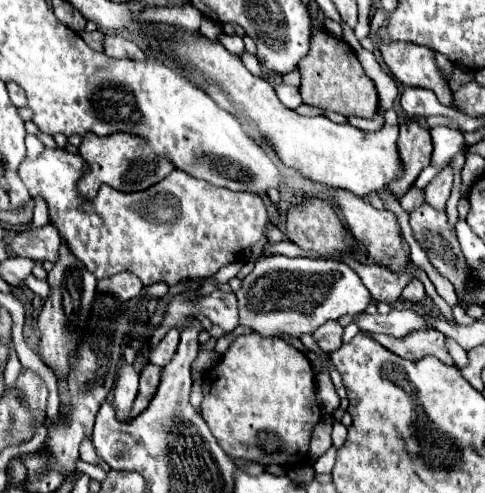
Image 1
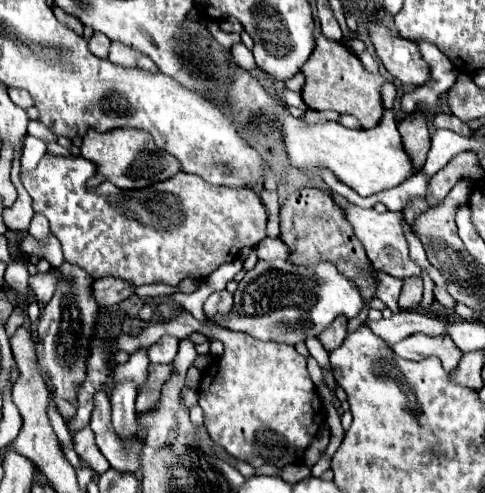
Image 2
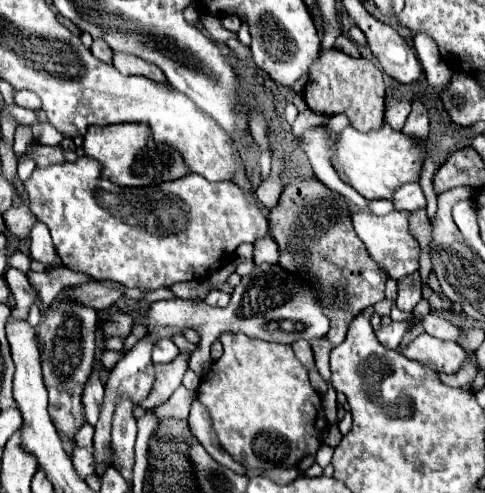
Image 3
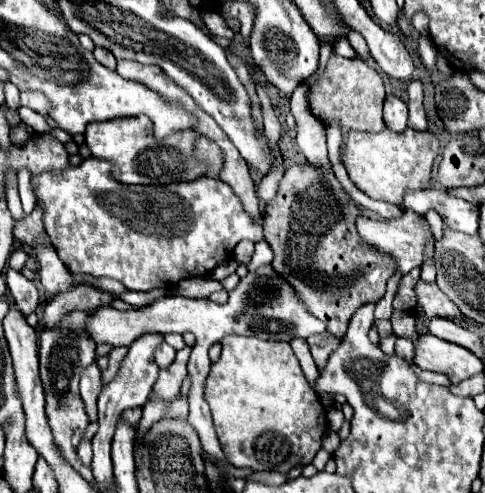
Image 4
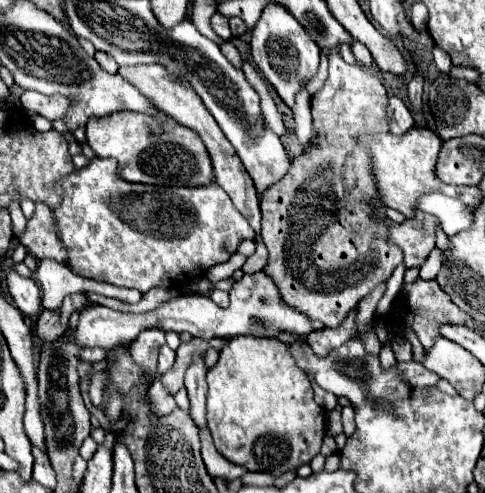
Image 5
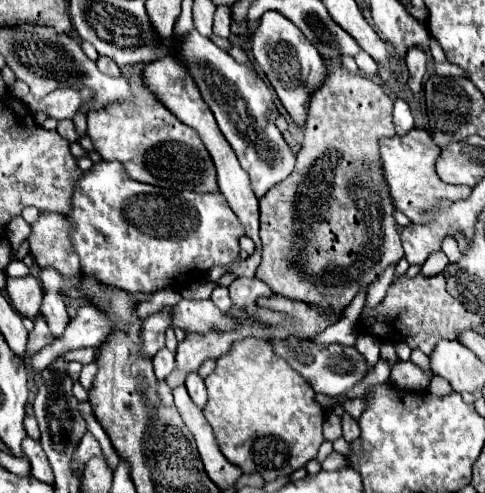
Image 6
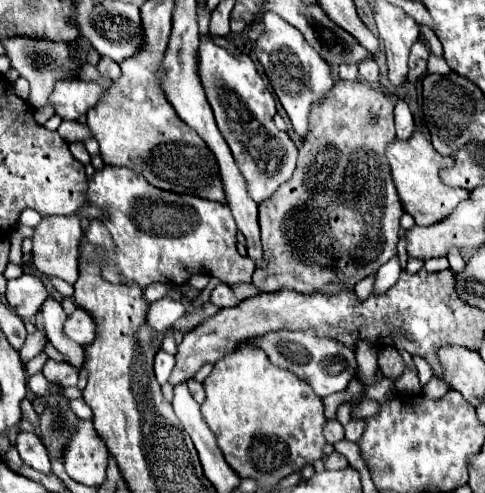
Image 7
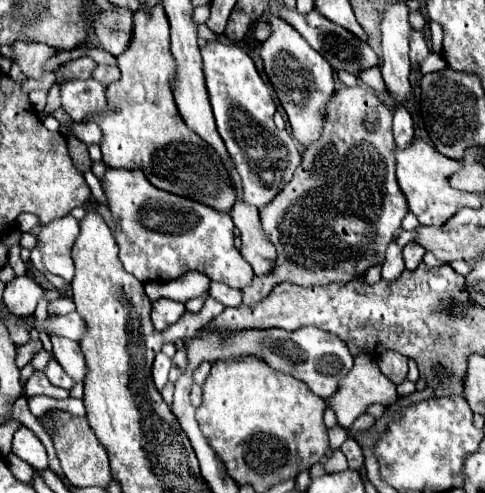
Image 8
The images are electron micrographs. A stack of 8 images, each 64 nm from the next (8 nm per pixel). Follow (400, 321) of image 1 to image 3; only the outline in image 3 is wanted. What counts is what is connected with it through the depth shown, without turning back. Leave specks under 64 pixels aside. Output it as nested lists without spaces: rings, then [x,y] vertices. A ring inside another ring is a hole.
[[[428,314],[422,320],[422,326],[424,326],[424,332],[428,332],[430,336],[436,336],[436,338],[442,338],[442,340],[458,340],[458,336],[460,336],[460,328],[456,328],[448,320],[432,316],[432,314]],[[412,318],[412,320],[402,320],[402,322],[390,322],[388,326],[380,324],[380,328],[376,330],[376,338],[378,338],[386,348],[396,350],[398,344],[400,344],[400,340],[402,340],[402,336],[404,336],[408,330],[412,330],[416,324],[418,324],[416,318]]]

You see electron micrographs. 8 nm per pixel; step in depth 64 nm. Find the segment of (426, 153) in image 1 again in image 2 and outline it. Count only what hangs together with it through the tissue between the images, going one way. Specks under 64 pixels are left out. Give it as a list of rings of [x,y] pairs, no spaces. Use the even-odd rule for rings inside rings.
[[[414,114],[408,120],[398,123],[398,130],[402,136],[404,152],[410,156],[414,172],[422,170],[426,164],[426,154],[430,150],[430,132],[424,114]]]

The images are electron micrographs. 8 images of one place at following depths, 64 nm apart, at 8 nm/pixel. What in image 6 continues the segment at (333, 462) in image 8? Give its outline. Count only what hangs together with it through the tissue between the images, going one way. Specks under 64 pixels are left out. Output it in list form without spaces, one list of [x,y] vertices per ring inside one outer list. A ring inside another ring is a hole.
[[[332,452],[332,454],[322,462],[322,468],[324,468],[324,470],[340,470],[340,468],[344,468],[344,456],[338,454],[338,452]]]

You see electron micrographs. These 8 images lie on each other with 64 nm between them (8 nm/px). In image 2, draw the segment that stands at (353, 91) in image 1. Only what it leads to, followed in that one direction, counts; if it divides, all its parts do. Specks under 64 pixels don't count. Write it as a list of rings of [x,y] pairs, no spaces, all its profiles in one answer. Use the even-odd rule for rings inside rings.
[[[326,36],[316,38],[316,48],[308,62],[302,66],[302,74],[306,78],[302,88],[304,104],[312,110],[336,110],[340,114],[356,116],[364,128],[374,128],[382,116],[382,100],[380,86],[382,76],[374,76],[364,70],[362,62],[350,52],[342,42],[328,40]]]

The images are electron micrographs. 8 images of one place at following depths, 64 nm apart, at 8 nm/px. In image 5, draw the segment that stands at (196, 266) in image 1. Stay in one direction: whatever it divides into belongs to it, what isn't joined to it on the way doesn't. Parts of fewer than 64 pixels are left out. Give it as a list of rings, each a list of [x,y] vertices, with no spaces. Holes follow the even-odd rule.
[[[92,158],[88,166],[60,178],[58,188],[62,192],[62,200],[56,208],[52,208],[52,214],[72,272],[84,278],[136,288],[142,294],[146,294],[150,288],[170,288],[170,284],[184,284],[192,278],[206,276],[206,270],[210,270],[214,264],[226,262],[242,240],[256,240],[256,232],[252,232],[248,220],[236,212],[230,196],[226,196],[224,188],[220,188],[216,182],[196,188],[132,184],[116,174],[116,160]]]

